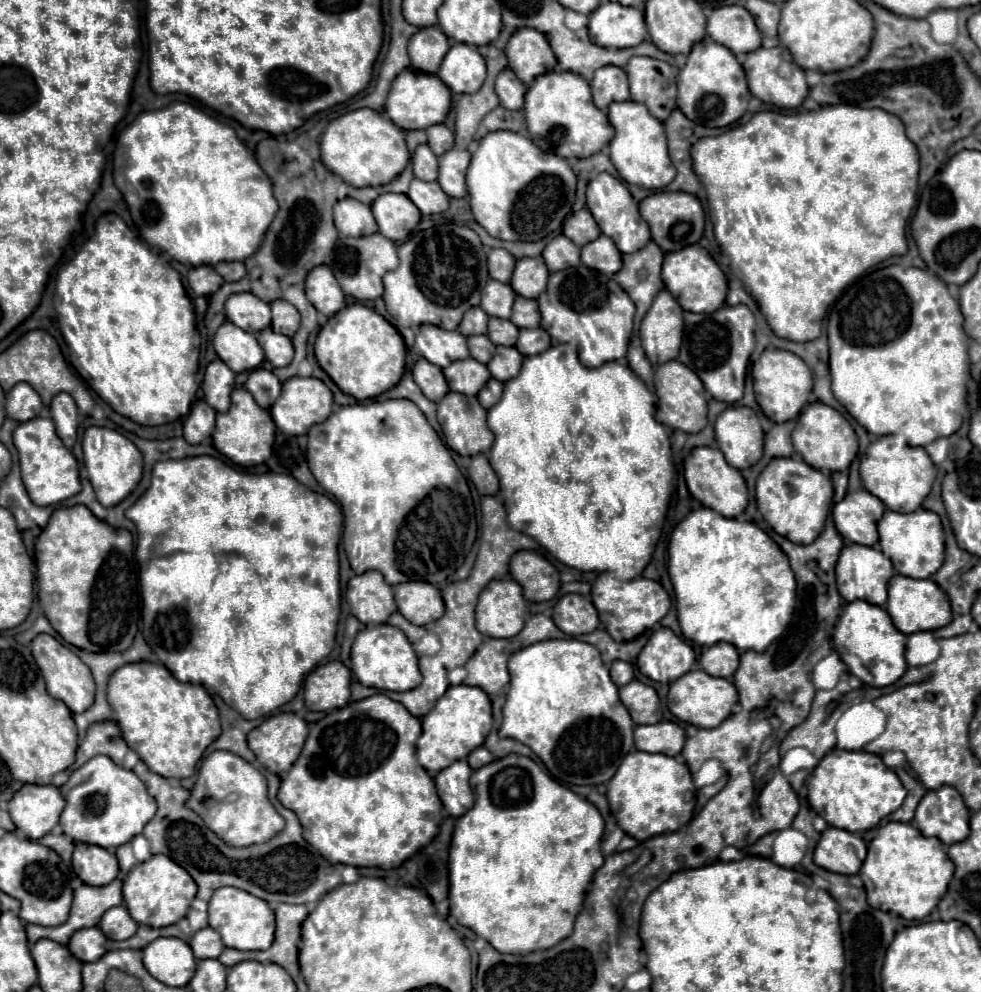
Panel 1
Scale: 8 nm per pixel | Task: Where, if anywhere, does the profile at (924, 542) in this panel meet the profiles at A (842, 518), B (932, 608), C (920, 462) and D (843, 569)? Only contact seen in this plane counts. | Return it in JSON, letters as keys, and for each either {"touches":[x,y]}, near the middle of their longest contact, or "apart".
{"A":{"touches":[877,529]},"B":{"touches":[911,577]},"C":{"touches":[903,512]},"D":{"touches":[887,558]}}

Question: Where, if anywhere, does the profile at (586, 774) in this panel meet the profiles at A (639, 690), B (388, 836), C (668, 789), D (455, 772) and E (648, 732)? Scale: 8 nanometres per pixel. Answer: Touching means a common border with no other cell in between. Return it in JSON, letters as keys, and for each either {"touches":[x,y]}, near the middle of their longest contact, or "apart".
{"A":{"touches":[625,707]},"B":"apart","C":{"touches":[619,765]},"D":"apart","E":{"touches":[633,736]}}

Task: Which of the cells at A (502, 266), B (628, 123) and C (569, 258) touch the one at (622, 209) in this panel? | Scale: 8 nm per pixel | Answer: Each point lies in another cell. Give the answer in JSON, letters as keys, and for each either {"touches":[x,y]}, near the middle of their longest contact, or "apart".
{"A":"apart","B":{"touches":[622,180]},"C":"apart"}

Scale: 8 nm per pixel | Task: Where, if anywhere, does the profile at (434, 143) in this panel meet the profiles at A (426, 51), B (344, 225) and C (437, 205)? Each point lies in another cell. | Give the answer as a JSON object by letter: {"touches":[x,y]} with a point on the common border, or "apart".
{"A":"apart","B":"apart","C":"apart"}

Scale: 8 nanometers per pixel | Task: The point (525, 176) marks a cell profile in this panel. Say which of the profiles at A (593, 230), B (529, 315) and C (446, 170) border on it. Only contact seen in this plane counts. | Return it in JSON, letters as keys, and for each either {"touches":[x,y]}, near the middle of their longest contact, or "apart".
{"A":{"touches":[565,219]},"B":"apart","C":{"touches":[466,174]}}

